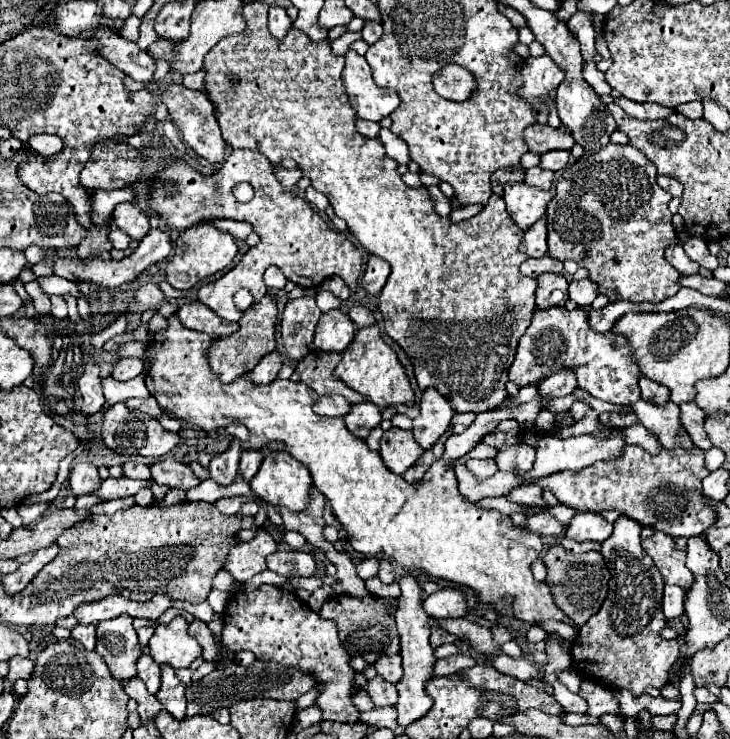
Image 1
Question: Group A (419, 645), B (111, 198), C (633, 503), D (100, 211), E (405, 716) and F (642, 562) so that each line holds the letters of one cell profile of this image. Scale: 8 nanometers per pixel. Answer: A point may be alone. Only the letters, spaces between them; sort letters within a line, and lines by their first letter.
A E
B D
C
F

